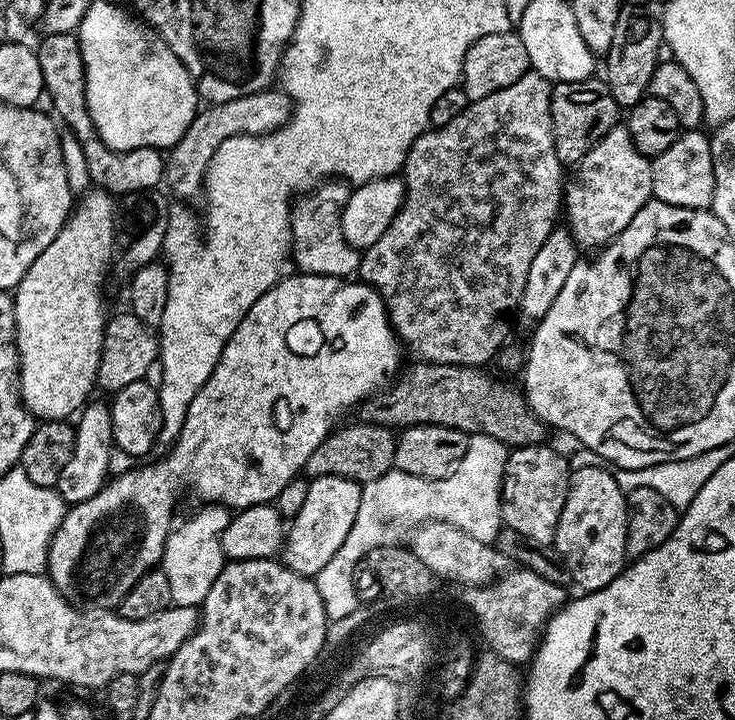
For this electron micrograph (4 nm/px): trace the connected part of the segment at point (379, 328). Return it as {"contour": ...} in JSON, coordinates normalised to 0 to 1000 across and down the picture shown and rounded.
{"contour":[[[388,382],[386,388],[380,389],[373,399],[362,403],[362,408],[356,408],[356,414],[351,414],[351,419],[346,419],[346,425],[340,425],[340,431],[335,431],[329,447],[324,447],[324,458],[318,458],[318,464],[313,464],[307,481],[293,496],[291,519],[286,519],[286,525],[275,536],[275,542],[269,542],[269,547],[264,547],[264,553],[256,561],[253,586],[248,592],[239,615],[227,624],[229,635],[215,640],[214,644],[196,644],[192,650],[180,650],[176,656],[166,657],[165,661],[154,660],[143,671],[141,678],[133,681],[133,686],[128,686],[128,692],[117,692],[117,697],[99,700],[88,710],[84,725],[76,732],[76,740],[71,743],[68,753],[63,796],[65,804],[97,839],[129,842],[136,847],[156,846],[163,833],[171,831],[174,821],[193,804],[196,796],[208,793],[222,779],[223,760],[237,732],[234,710],[239,706],[239,693],[254,678],[269,693],[278,694],[272,697],[282,697],[288,703],[303,703],[312,708],[325,708],[352,700],[370,700],[384,681],[384,675],[404,665],[418,651],[422,631],[427,631],[427,625],[433,625],[435,615],[469,582],[469,579],[467,581],[468,572],[476,571],[479,565],[480,571],[502,550],[509,550],[528,538],[535,524],[546,515],[544,489],[547,490],[547,479],[539,471],[533,449],[528,446],[528,432],[522,428],[522,415],[502,394],[484,386],[467,383]]]}

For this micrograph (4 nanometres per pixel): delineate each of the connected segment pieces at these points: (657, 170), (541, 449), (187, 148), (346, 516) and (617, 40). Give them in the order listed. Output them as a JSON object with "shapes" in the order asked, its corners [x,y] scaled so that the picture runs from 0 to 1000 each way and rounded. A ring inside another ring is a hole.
{"shapes":[[[[931,181],[901,214],[886,218],[887,271],[894,278],[924,289],[967,290],[971,275],[971,219],[969,197],[952,181]]],[[[744,615],[716,617],[693,626],[686,649],[686,678],[680,682],[680,719],[690,732],[705,736],[705,742],[750,757],[765,719],[765,703],[770,703],[776,649],[746,621]]],[[[361,125],[318,136],[313,142],[284,143],[273,149],[264,169],[259,169],[253,186],[248,186],[245,196],[227,213],[223,231],[226,261],[229,256],[239,275],[250,281],[256,281],[260,272],[271,274],[278,260],[278,243],[286,231],[286,219],[291,219],[297,203],[302,203],[307,192],[329,188],[361,189],[363,183],[374,183],[396,161],[397,147],[397,139],[385,125]]],[[[431,661],[419,667],[416,697],[411,708],[396,718],[389,733],[389,749],[384,763],[384,781],[395,792],[412,800],[429,801],[464,763],[471,742],[486,718],[491,674],[482,671],[476,664],[459,661]]],[[[850,4],[841,19],[841,31],[835,35],[835,53],[830,58],[830,69],[820,79],[819,100],[830,131],[835,131],[835,142],[845,153],[863,149],[868,140],[882,132],[882,115],[890,103],[894,89],[899,88],[898,67],[905,65],[903,36],[897,21],[893,22],[882,11],[871,6]]]]}

